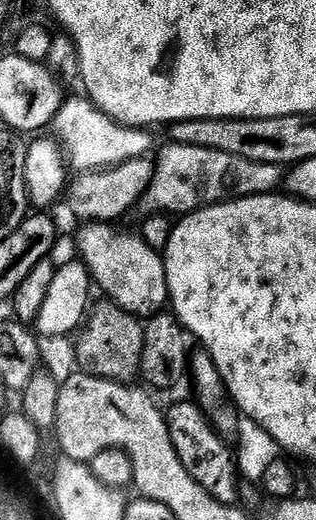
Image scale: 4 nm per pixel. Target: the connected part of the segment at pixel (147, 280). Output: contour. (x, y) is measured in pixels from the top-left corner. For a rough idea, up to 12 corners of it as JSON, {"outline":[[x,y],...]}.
{"outline":[[84,224],[88,273],[141,320],[169,305],[164,256],[139,233]]}

